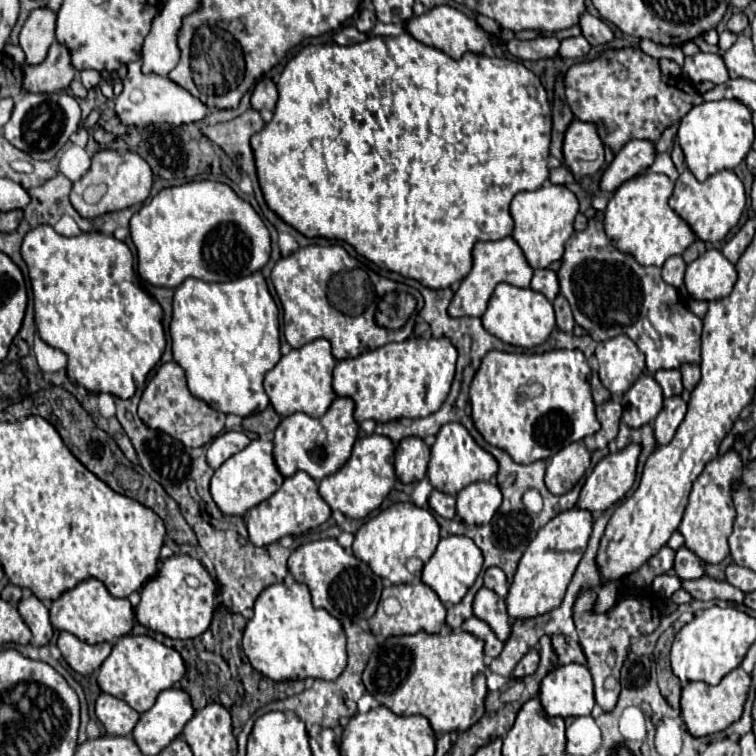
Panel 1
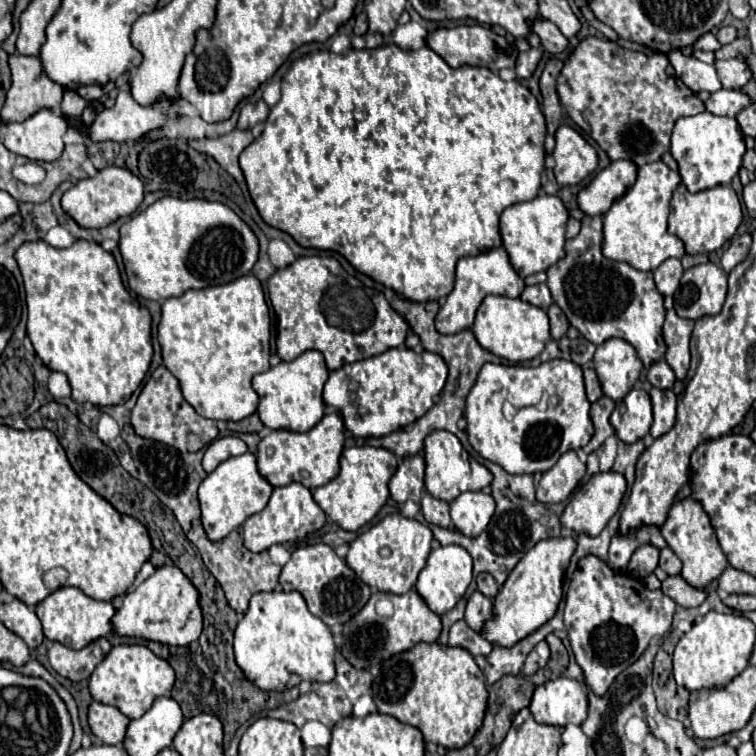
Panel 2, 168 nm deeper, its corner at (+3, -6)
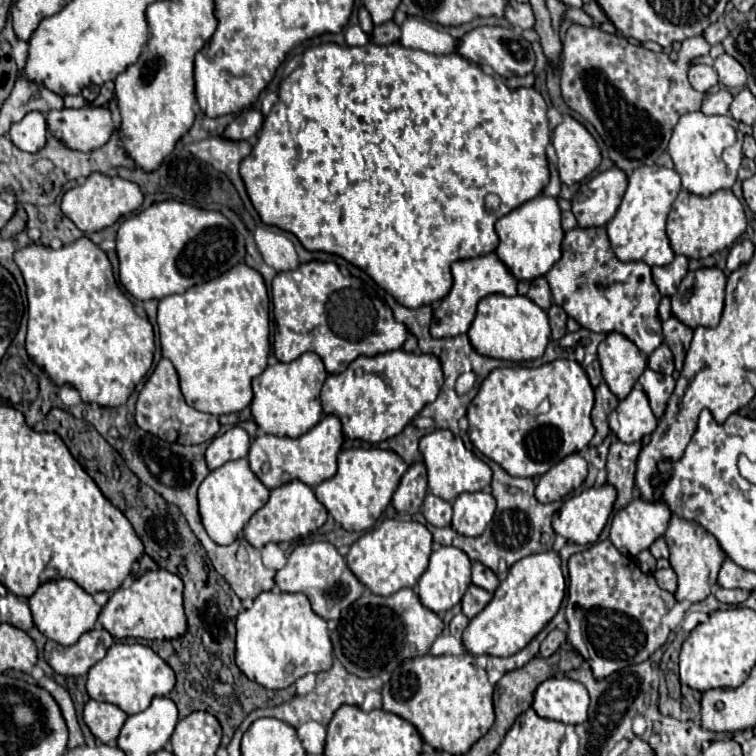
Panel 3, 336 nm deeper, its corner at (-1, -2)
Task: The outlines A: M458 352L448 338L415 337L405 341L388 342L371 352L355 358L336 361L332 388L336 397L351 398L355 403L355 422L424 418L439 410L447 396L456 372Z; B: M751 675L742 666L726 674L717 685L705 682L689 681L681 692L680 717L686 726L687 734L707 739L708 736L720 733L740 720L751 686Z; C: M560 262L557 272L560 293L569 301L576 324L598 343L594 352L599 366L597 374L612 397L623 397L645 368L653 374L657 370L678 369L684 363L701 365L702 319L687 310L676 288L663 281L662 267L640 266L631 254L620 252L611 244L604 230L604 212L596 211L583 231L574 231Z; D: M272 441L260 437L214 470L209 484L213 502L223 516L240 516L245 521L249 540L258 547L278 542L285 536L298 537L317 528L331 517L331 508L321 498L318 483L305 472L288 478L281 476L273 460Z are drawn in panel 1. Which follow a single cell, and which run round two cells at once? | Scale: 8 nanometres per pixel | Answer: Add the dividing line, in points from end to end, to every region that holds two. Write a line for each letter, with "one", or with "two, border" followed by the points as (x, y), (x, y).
A: one
B: one
C: two, border (597, 342), (624, 333), (644, 356), (646, 367)
D: two, border (284, 478), (272, 494), (250, 507), (241, 516)

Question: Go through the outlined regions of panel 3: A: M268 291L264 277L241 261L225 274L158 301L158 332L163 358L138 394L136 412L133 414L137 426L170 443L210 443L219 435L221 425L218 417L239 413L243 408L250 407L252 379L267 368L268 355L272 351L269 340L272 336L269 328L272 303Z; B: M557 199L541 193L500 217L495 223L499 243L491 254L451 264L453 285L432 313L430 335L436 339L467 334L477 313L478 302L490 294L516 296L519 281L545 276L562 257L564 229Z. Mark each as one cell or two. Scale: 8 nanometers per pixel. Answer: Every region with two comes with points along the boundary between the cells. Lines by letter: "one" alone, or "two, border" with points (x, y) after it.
A: two, border (163, 358), (172, 364), (177, 373), (178, 385), (184, 399), (199, 411), (217, 417)
B: two, border (495, 252), (495, 255), (518, 281)

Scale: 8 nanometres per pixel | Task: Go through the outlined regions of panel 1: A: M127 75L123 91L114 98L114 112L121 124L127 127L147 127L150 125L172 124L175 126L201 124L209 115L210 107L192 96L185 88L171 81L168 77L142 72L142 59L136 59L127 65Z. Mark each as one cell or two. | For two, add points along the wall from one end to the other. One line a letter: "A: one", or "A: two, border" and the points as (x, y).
A: one

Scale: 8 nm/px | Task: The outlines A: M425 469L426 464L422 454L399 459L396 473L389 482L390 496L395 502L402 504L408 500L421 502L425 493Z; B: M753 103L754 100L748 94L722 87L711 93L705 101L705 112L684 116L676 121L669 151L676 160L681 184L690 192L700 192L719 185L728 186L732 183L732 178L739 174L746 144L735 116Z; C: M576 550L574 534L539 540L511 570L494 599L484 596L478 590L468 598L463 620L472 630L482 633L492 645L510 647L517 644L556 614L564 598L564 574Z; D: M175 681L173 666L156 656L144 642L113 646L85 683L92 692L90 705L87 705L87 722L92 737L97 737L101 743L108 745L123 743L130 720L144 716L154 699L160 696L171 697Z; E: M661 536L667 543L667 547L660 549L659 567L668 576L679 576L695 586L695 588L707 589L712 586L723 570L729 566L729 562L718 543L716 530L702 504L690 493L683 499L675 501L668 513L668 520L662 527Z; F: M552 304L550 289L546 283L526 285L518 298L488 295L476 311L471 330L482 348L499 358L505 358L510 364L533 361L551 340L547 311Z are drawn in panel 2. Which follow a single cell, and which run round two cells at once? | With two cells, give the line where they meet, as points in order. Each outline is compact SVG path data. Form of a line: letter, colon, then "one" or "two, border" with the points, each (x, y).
A: one
B: two, border (705, 111), (711, 111), (718, 115), (730, 115), (734, 118)
C: two, border (493, 599), (492, 614), (482, 632)
D: two, border (90, 700), (115, 705), (131, 718)
E: two, border (667, 547), (681, 561), (681, 574)
F: two, border (519, 297), (533, 305), (546, 311)

